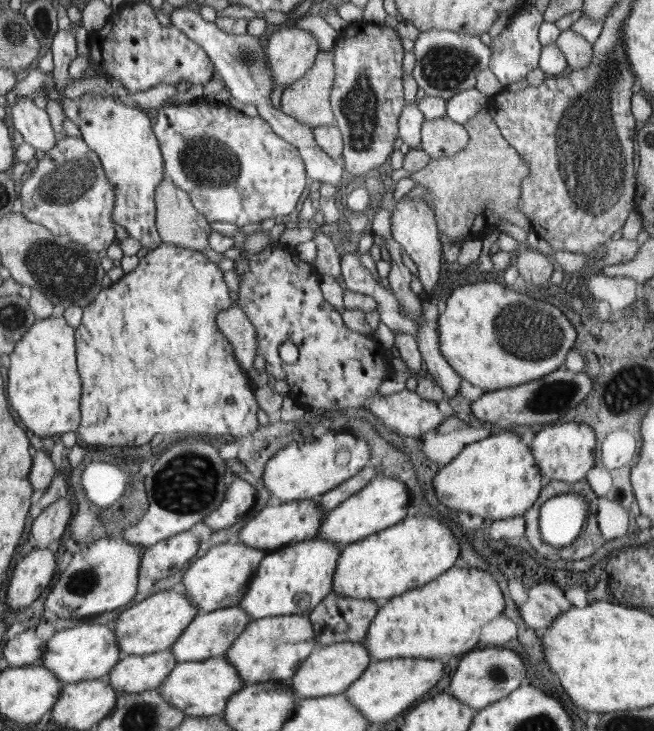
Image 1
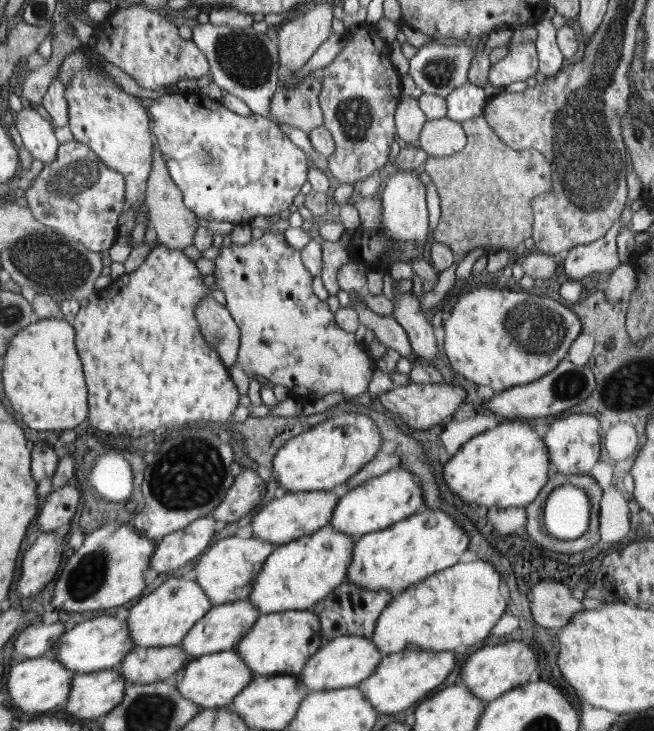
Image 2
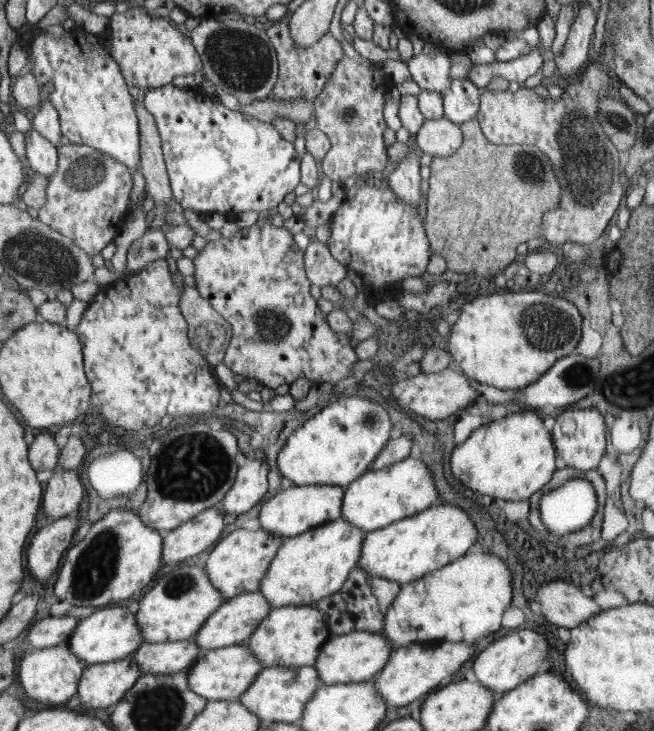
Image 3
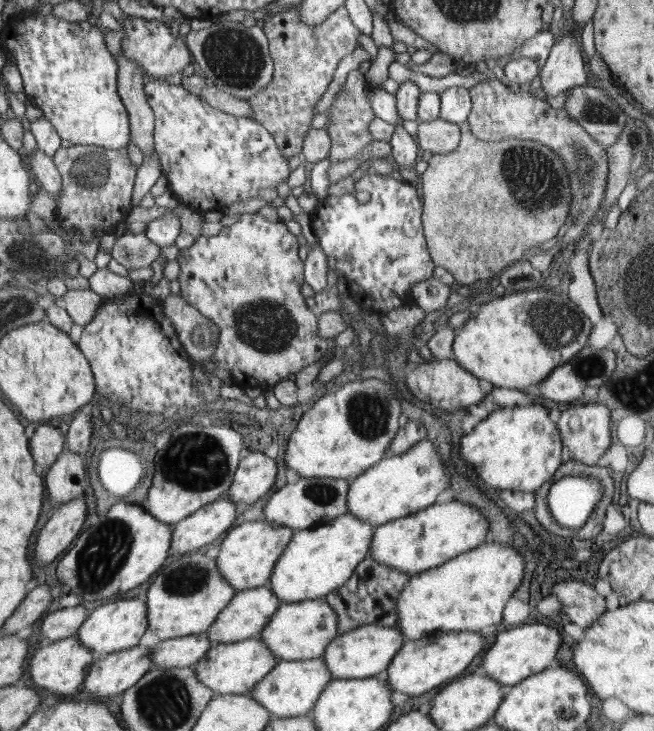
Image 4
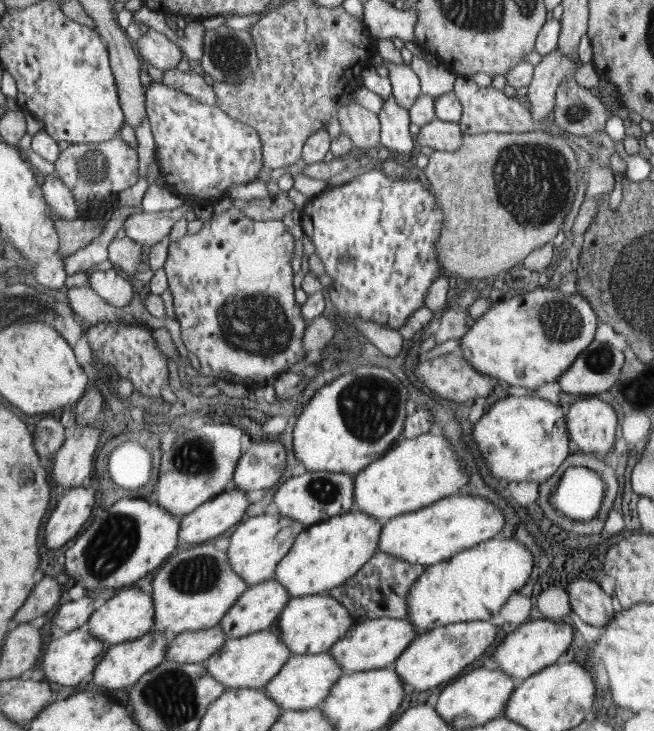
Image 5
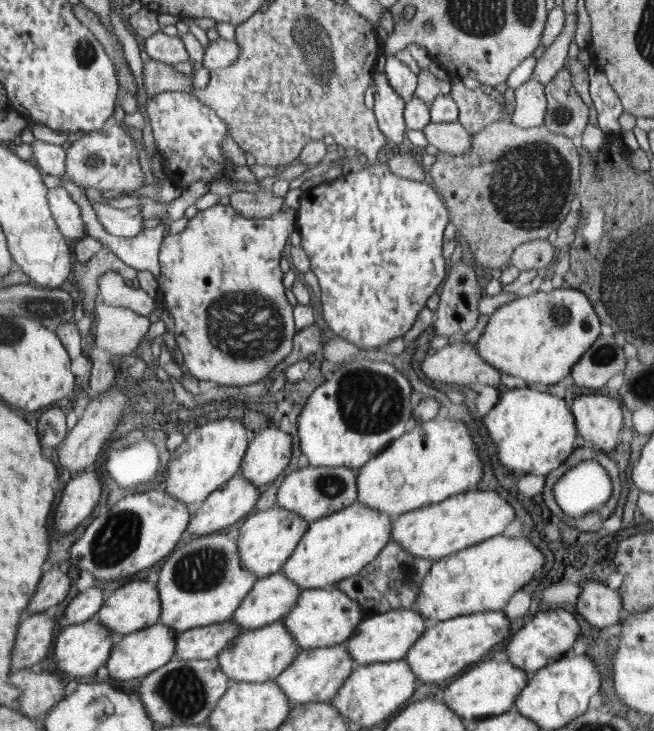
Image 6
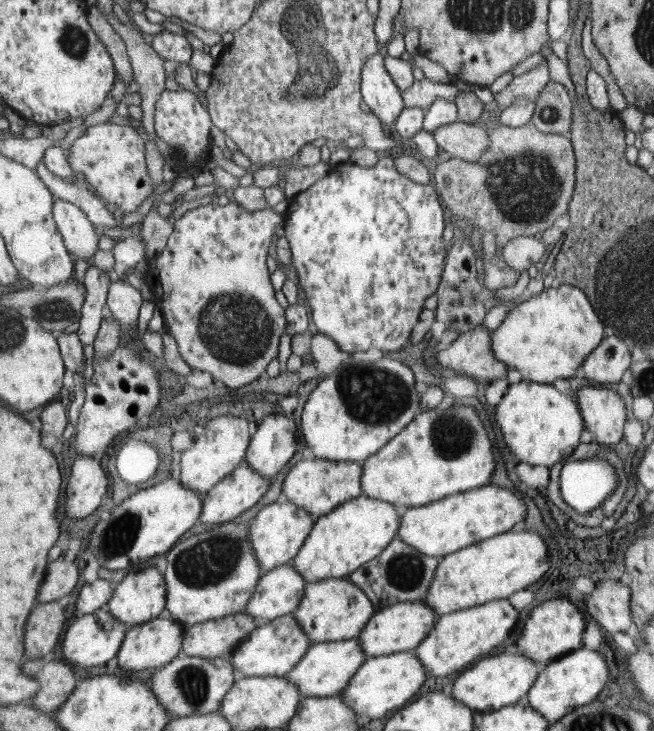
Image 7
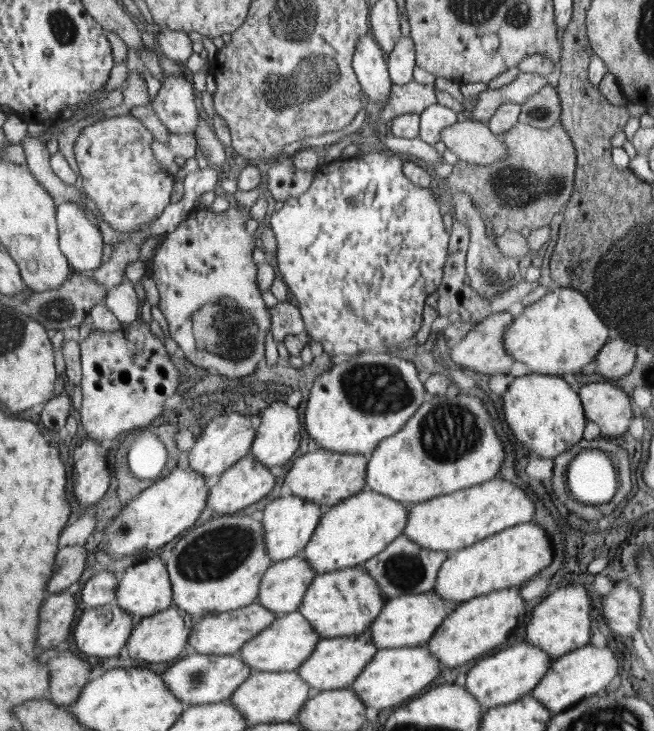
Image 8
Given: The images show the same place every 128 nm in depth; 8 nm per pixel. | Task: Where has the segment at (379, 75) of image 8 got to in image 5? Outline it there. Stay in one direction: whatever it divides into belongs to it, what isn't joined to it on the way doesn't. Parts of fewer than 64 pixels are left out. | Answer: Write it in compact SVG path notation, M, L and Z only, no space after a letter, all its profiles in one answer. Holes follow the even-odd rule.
M389 96L382 103L380 109L380 123L382 124L383 154L389 156L408 156L412 152L414 142L409 131L409 111Z

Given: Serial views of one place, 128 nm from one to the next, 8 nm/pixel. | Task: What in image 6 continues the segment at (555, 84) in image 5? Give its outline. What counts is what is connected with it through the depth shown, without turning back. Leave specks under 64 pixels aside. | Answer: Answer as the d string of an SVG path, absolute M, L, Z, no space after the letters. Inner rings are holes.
M532 80L515 89L516 107L510 121L524 128L540 128L547 116L546 90L544 84Z

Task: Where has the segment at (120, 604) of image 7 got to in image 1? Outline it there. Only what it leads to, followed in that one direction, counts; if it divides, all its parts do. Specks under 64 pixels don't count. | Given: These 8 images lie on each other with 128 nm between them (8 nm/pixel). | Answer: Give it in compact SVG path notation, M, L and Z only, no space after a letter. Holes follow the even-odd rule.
M82 624L82 626L76 626L76 628L57 630L52 638L46 642L40 664L48 667L60 679L63 685L67 685L87 681L88 679L106 677L122 657L122 651L119 649L118 636L115 634L115 630L112 630L106 624Z

